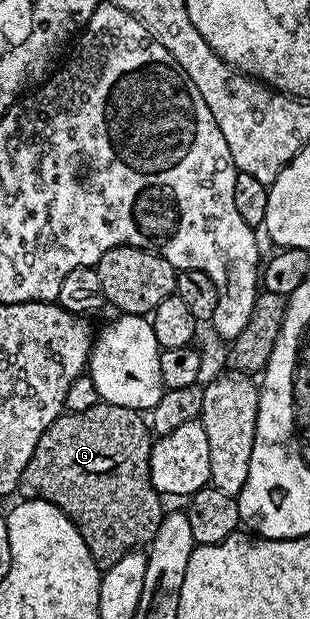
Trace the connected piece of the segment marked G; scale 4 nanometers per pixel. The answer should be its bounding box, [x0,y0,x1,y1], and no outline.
[17,401,163,569]

